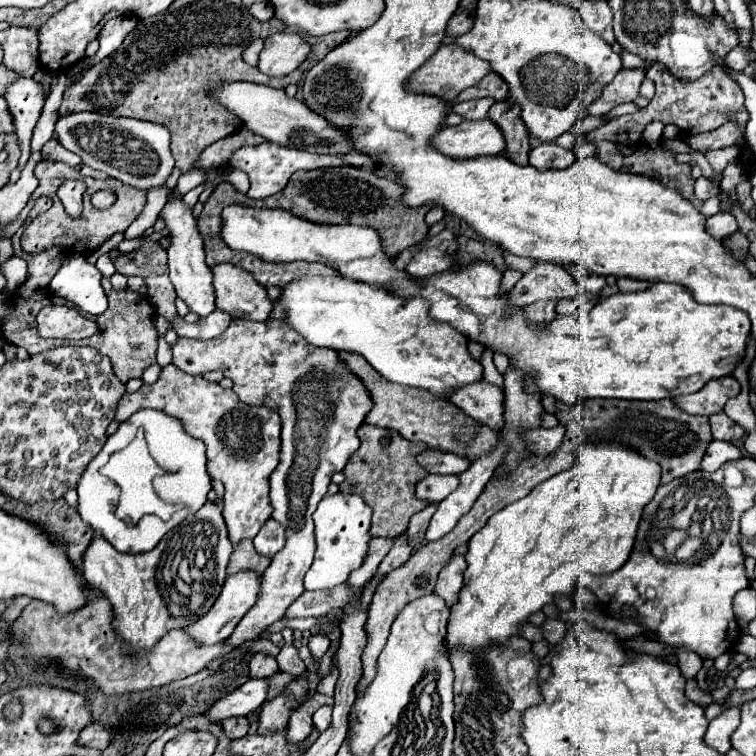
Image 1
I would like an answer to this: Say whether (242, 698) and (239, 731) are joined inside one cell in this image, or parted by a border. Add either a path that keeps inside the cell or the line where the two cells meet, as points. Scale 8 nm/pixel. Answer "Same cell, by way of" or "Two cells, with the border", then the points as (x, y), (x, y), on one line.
Two cells, with the border (220, 724), (221, 721), (224, 721), (229, 717), (248, 717)

